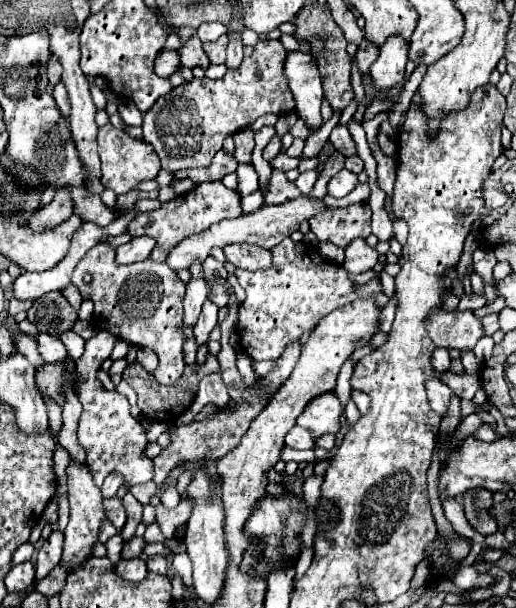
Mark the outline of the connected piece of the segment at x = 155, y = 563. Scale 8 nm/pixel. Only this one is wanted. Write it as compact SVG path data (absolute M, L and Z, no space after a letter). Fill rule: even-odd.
M152 555L148 559L148 569L154 571L154 573L160 573L160 575L166 575L168 573L168 561L160 555Z

